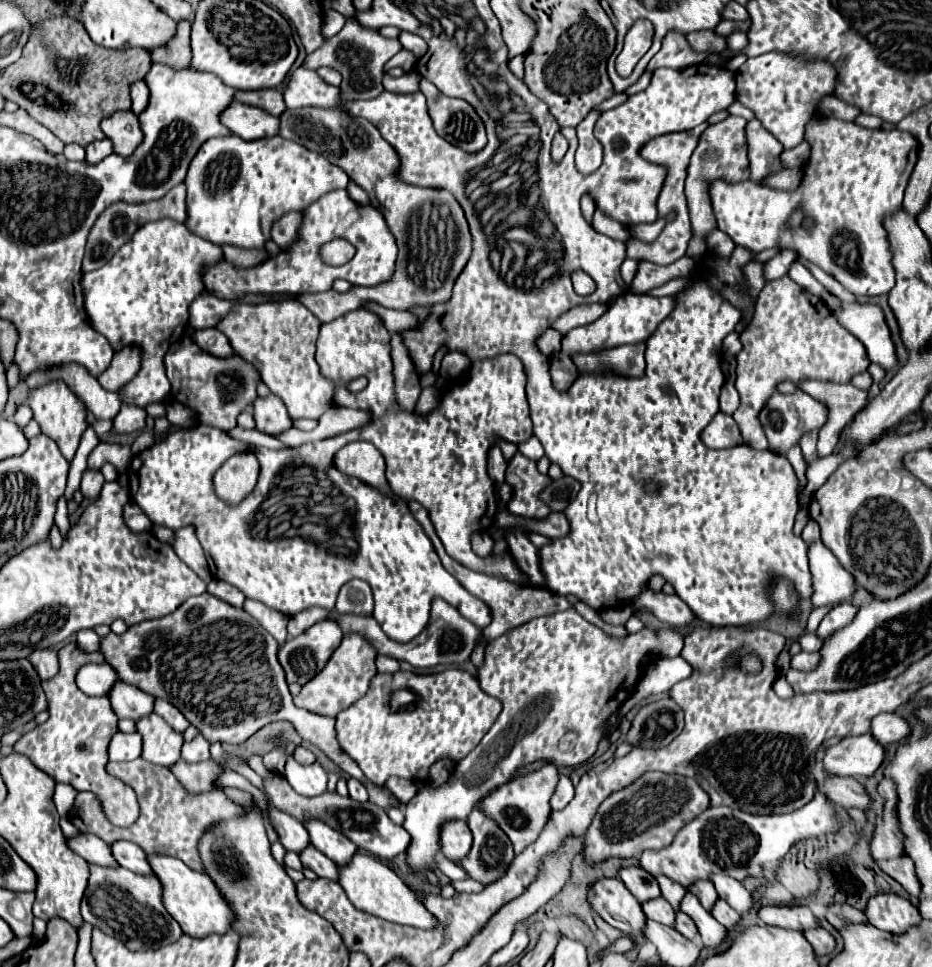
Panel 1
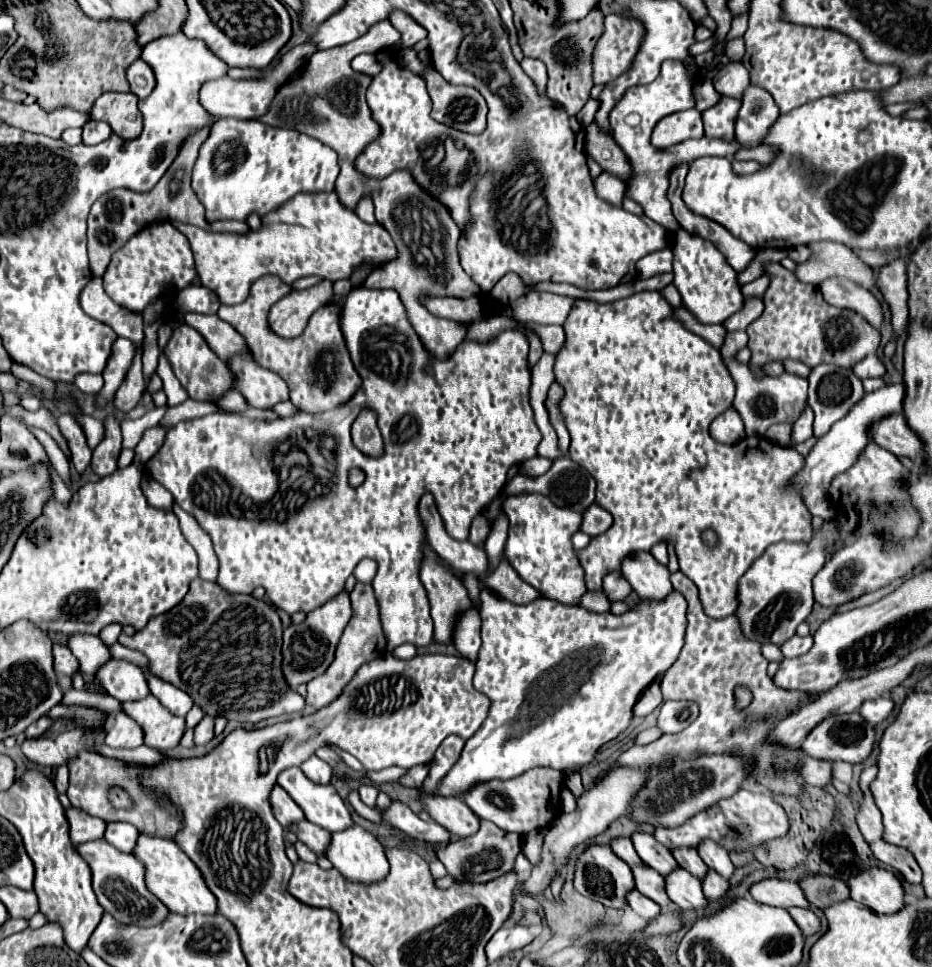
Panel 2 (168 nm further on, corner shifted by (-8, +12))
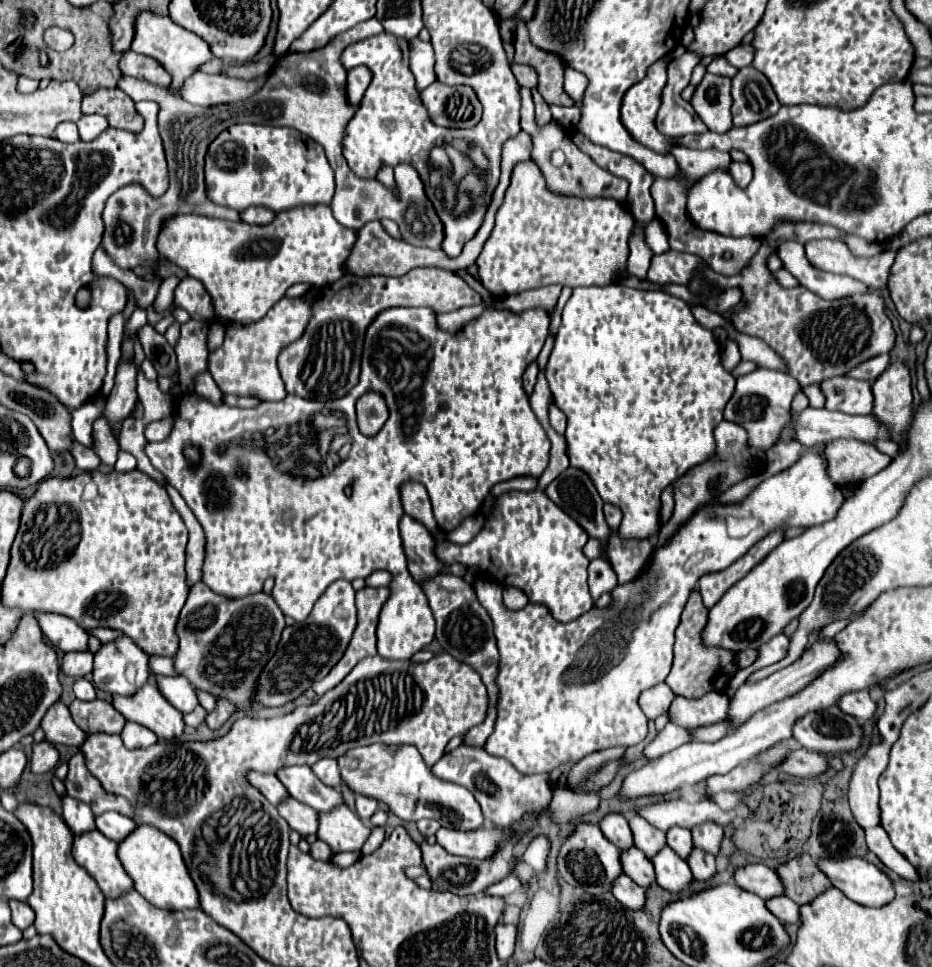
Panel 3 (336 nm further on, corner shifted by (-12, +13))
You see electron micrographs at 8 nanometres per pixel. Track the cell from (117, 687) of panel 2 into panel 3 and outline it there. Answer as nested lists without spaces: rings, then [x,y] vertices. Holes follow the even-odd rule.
[[[119,637],[95,653],[93,683],[107,693],[131,695],[147,681],[147,663],[149,657],[129,637]]]

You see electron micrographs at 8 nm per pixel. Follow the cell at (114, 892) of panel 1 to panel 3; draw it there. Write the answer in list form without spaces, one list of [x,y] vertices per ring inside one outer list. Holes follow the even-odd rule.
[[[99,831],[75,835],[73,857],[99,885],[105,897],[119,897],[133,889],[131,877],[117,859],[117,843],[103,837]]]

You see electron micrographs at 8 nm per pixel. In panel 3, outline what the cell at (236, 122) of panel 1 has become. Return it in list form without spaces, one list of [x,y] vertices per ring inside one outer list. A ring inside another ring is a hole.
[[[193,73],[183,81],[179,95],[181,99],[193,105],[221,105],[229,101],[243,101],[251,97],[259,85],[263,85],[267,77],[259,81],[241,81],[227,75],[207,75],[207,73]]]

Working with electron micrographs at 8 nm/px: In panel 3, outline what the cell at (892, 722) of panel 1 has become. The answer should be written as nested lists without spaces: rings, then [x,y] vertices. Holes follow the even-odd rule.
[[[853,691],[853,693],[845,693],[843,697],[839,697],[837,707],[843,709],[843,713],[847,713],[847,715],[853,715],[861,721],[867,721],[873,717],[877,703],[871,701],[869,691]]]

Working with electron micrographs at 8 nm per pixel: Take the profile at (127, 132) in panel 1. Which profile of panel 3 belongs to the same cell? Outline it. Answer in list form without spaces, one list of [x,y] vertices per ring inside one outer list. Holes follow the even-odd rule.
[[[97,89],[91,95],[83,97],[81,111],[83,115],[105,115],[109,127],[125,131],[141,131],[143,117],[135,111],[133,99],[127,97],[121,89]]]

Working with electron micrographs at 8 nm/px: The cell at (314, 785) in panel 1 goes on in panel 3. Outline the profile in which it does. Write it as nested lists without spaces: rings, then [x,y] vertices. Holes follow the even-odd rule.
[[[321,759],[311,769],[317,775],[317,779],[321,779],[325,785],[329,785],[329,787],[341,785],[341,775],[339,775],[339,767],[337,767],[335,759]]]

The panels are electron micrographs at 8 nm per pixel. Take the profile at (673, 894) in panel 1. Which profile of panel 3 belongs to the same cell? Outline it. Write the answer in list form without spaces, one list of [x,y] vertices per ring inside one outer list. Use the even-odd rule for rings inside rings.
[[[629,815],[629,827],[633,831],[633,843],[651,859],[657,851],[665,847],[665,833],[649,825],[639,815]]]

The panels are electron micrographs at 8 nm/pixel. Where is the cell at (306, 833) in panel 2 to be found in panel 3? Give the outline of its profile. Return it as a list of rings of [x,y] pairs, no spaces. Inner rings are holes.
[[[287,797],[287,801],[281,801],[277,805],[279,815],[289,823],[289,827],[293,831],[297,831],[299,835],[307,837],[307,835],[315,835],[317,833],[317,813],[315,809],[303,805],[301,801],[295,801],[293,797]]]

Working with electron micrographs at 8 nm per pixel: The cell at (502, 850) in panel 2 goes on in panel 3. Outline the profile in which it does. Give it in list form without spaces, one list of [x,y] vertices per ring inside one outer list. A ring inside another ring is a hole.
[[[419,843],[419,849],[423,853],[423,867],[433,883],[435,889],[439,891],[449,891],[455,895],[475,895],[475,893],[483,893],[489,885],[501,881],[503,877],[509,875],[511,867],[515,865],[515,861],[505,861],[501,851],[495,853],[495,857],[491,861],[477,861],[477,859],[467,859],[467,857],[455,857],[451,853],[447,853],[441,845],[429,845],[429,843]]]

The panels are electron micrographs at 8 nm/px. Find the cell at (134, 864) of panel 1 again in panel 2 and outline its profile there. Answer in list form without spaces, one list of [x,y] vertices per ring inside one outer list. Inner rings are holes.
[[[111,822],[111,824],[107,824],[105,840],[109,844],[113,844],[117,850],[133,854],[135,846],[137,846],[137,830],[129,822]]]

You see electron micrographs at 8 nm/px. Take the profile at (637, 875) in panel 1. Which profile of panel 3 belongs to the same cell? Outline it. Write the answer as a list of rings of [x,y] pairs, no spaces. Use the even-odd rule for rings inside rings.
[[[609,813],[599,821],[599,827],[603,831],[603,835],[617,845],[619,849],[629,849],[633,847],[633,835],[631,829],[627,825],[627,819],[623,813]]]

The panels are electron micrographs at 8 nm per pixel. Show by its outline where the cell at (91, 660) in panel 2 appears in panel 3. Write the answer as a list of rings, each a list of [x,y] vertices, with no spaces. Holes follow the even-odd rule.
[[[33,613],[37,619],[43,637],[53,645],[59,647],[61,651],[83,651],[87,649],[87,631],[81,629],[75,621],[55,615],[55,613]]]

